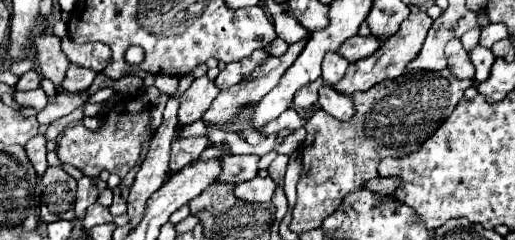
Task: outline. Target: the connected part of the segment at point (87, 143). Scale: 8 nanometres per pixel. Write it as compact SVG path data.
M135 97L121 99L113 105L113 109L107 113L103 125L97 131L87 129L81 121L65 127L57 141L57 155L63 163L69 163L83 171L83 175L97 177L101 171L107 169L109 173L115 173L123 179L133 167L139 165L143 143L151 135L151 107Z

